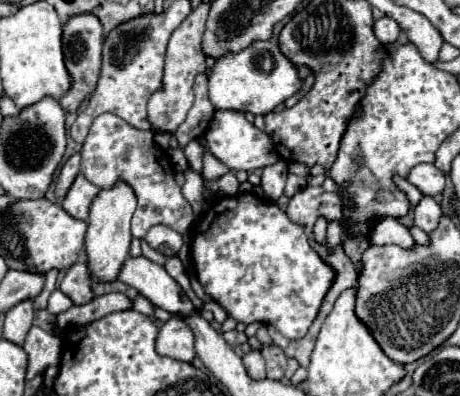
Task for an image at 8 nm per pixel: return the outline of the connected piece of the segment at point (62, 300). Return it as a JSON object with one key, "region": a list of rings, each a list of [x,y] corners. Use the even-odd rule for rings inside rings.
{"region":[[[55,288],[55,290],[53,290],[53,294],[49,296],[47,310],[49,310],[53,316],[57,316],[57,314],[63,314],[63,312],[67,312],[71,306],[73,306],[71,298],[69,298],[67,294],[63,294],[59,288]]]}

